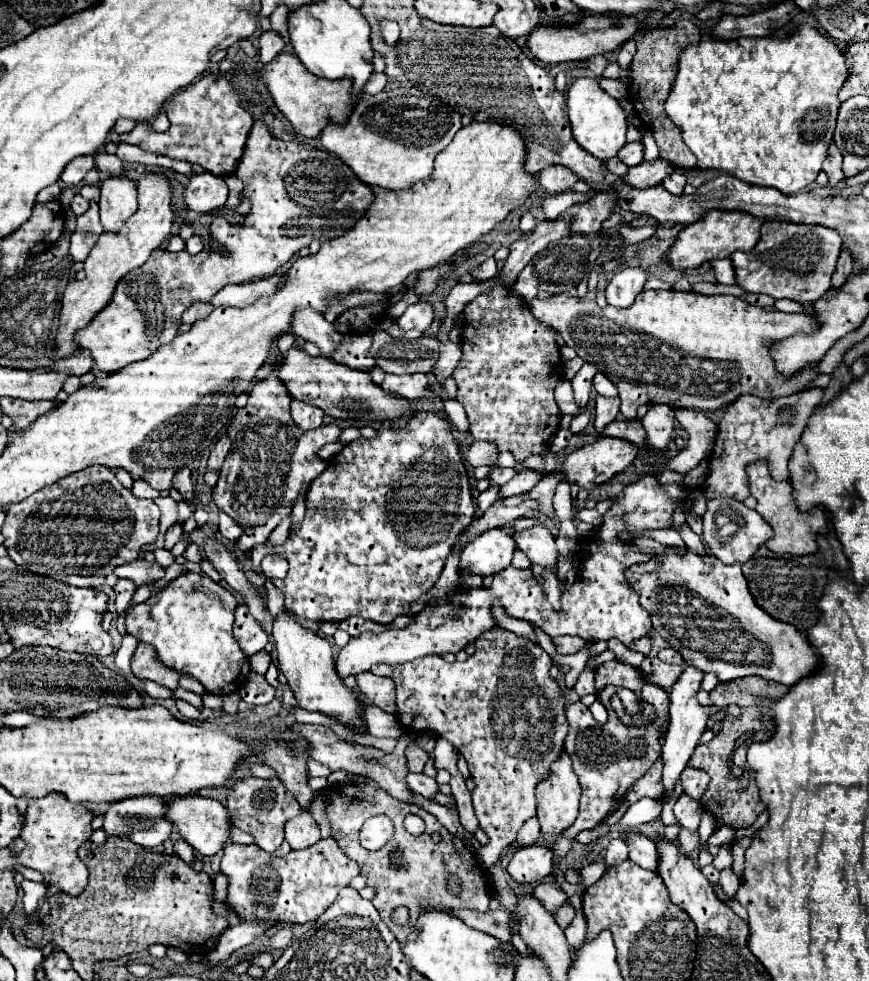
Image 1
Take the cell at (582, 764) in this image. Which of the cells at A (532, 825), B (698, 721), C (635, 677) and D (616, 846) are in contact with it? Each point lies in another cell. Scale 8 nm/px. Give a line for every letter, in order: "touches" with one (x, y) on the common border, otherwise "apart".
A: apart
B: touches (668, 723)
C: touches (605, 686)
D: apart

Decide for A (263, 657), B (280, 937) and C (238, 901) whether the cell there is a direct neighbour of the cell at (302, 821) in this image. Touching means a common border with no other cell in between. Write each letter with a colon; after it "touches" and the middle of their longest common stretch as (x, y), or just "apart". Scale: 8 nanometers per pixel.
A: apart
B: apart
C: touches (307, 846)

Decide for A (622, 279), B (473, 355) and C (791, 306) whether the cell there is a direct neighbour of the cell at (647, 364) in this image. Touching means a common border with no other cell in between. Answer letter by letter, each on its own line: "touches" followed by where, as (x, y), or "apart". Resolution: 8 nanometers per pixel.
A: touches (627, 306)
B: touches (540, 320)
C: touches (790, 312)

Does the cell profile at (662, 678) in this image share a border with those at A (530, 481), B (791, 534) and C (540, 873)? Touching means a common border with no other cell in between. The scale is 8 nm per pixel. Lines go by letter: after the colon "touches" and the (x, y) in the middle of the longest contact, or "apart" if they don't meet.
A: apart
B: apart
C: apart

